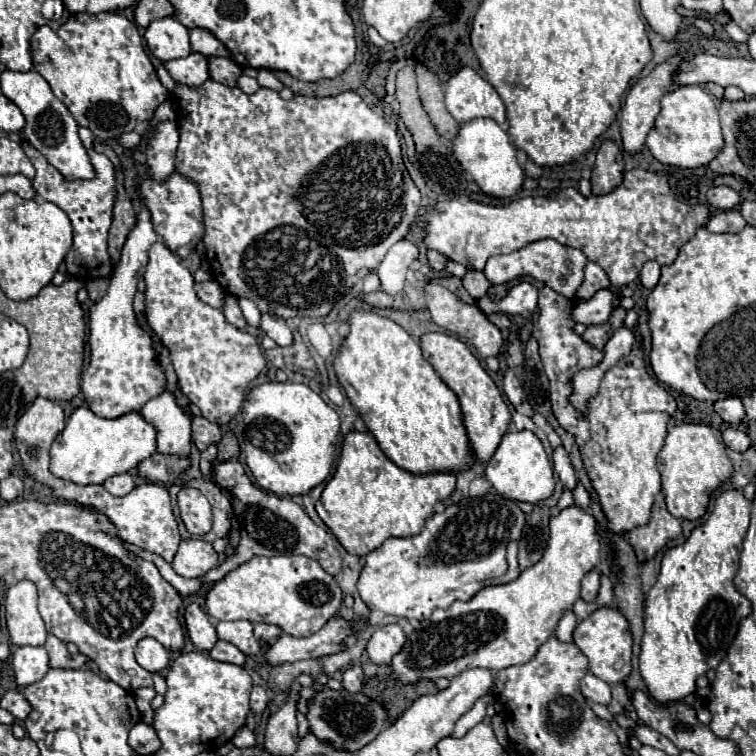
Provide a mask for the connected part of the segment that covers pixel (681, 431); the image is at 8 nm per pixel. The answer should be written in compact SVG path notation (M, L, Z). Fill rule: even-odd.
M683 423L669 429L657 467L663 481L667 509L677 519L695 521L705 515L711 495L733 475L733 465L725 453L725 445L717 439L713 427Z

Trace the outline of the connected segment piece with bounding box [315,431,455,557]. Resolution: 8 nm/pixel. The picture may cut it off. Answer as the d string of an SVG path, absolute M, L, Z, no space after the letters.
M351 431L343 441L339 467L325 485L315 509L347 553L365 557L369 551L379 549L389 537L411 537L421 533L427 519L433 515L435 503L447 499L453 489L453 473L407 473L385 457L371 433Z

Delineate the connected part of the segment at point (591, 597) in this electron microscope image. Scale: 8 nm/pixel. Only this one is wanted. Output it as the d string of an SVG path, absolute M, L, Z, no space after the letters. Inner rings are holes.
M593 569L581 581L581 599L583 601L595 601L597 599L597 591L599 591L599 573Z

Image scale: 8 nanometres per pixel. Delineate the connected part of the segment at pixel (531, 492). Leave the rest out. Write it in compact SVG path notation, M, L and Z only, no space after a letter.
M513 431L503 437L493 457L487 461L485 477L493 483L493 487L507 499L513 501L527 501L527 503L539 503L553 495L555 479L553 479L553 467L547 459L547 453L539 441L539 437L533 431Z

